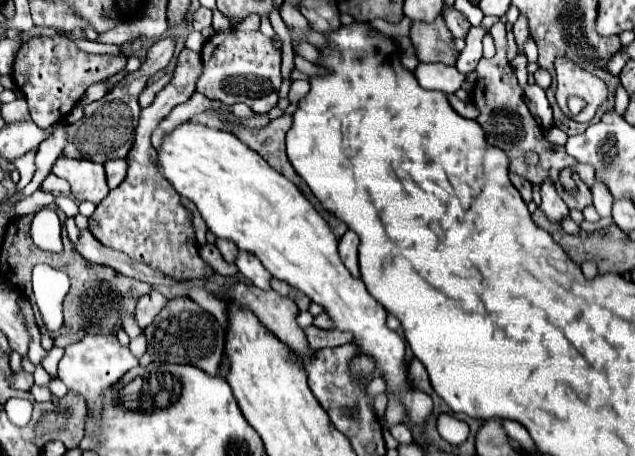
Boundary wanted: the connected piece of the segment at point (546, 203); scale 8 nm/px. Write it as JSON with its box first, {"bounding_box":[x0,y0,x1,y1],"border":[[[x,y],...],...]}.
{"bounding_box":[541,184,569,222],"border":[[[543,184],[541,186],[541,206],[543,214],[547,216],[547,220],[551,222],[561,222],[565,218],[569,218],[569,208],[565,206],[565,202],[561,200],[561,196],[557,194],[553,184]]]}

